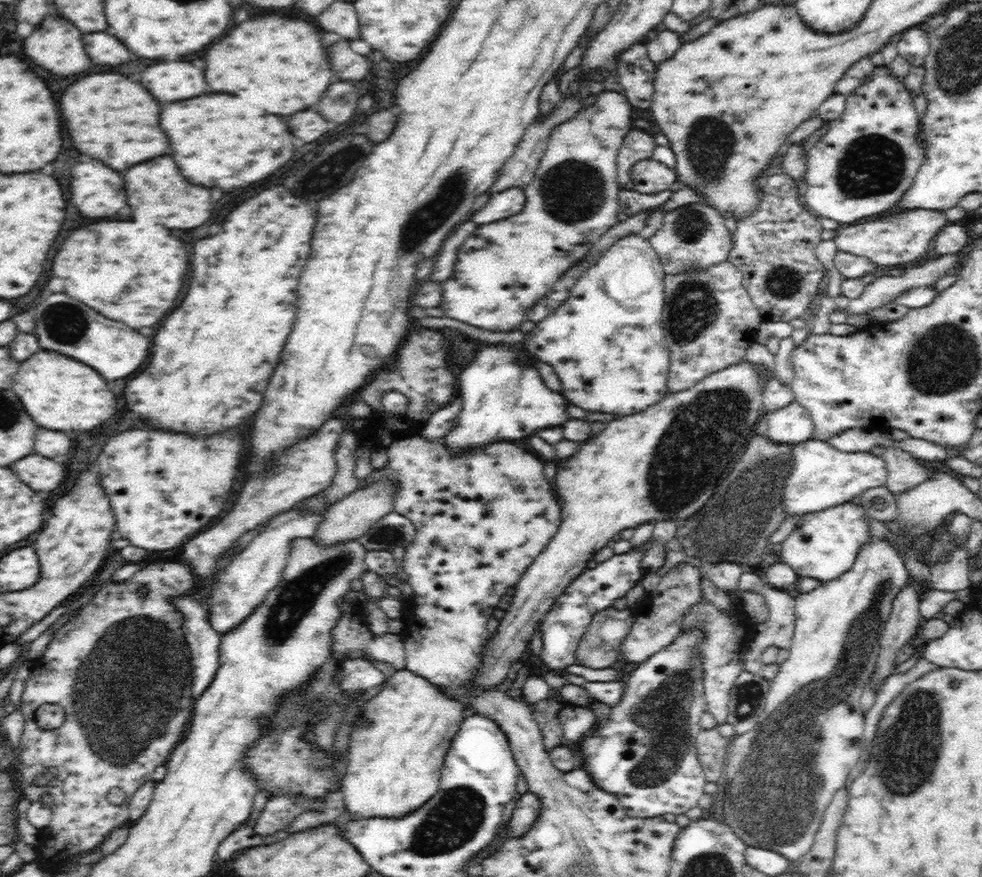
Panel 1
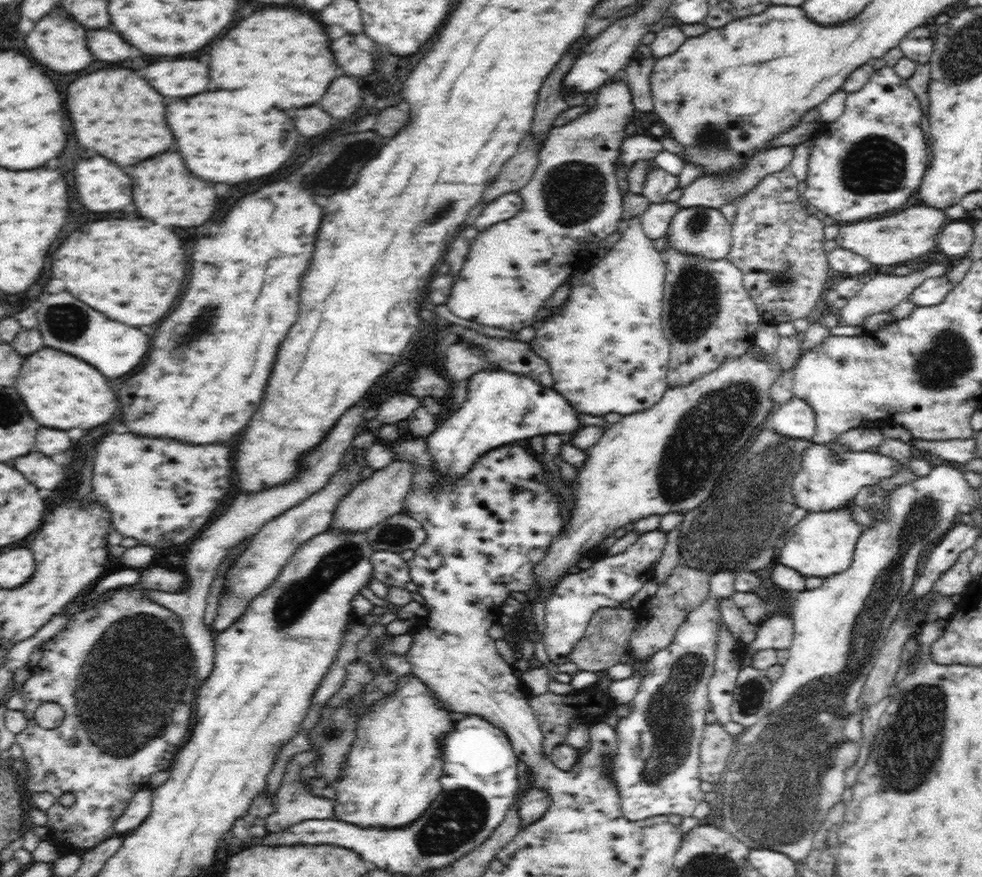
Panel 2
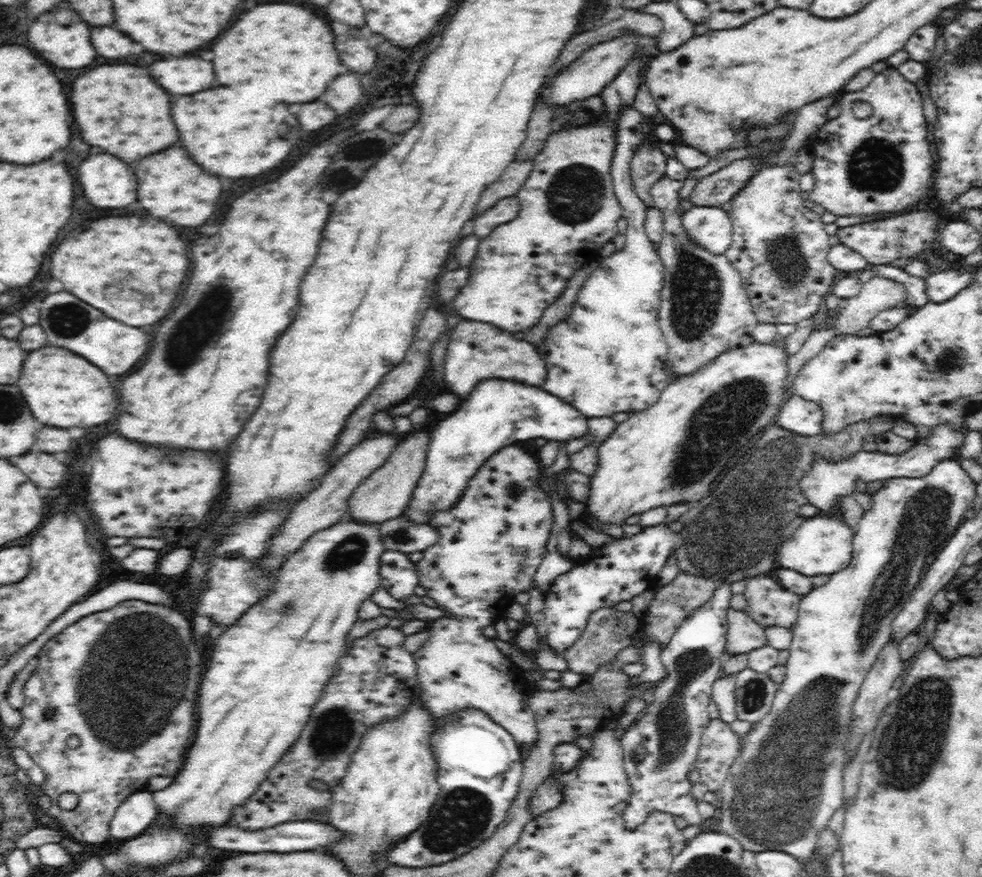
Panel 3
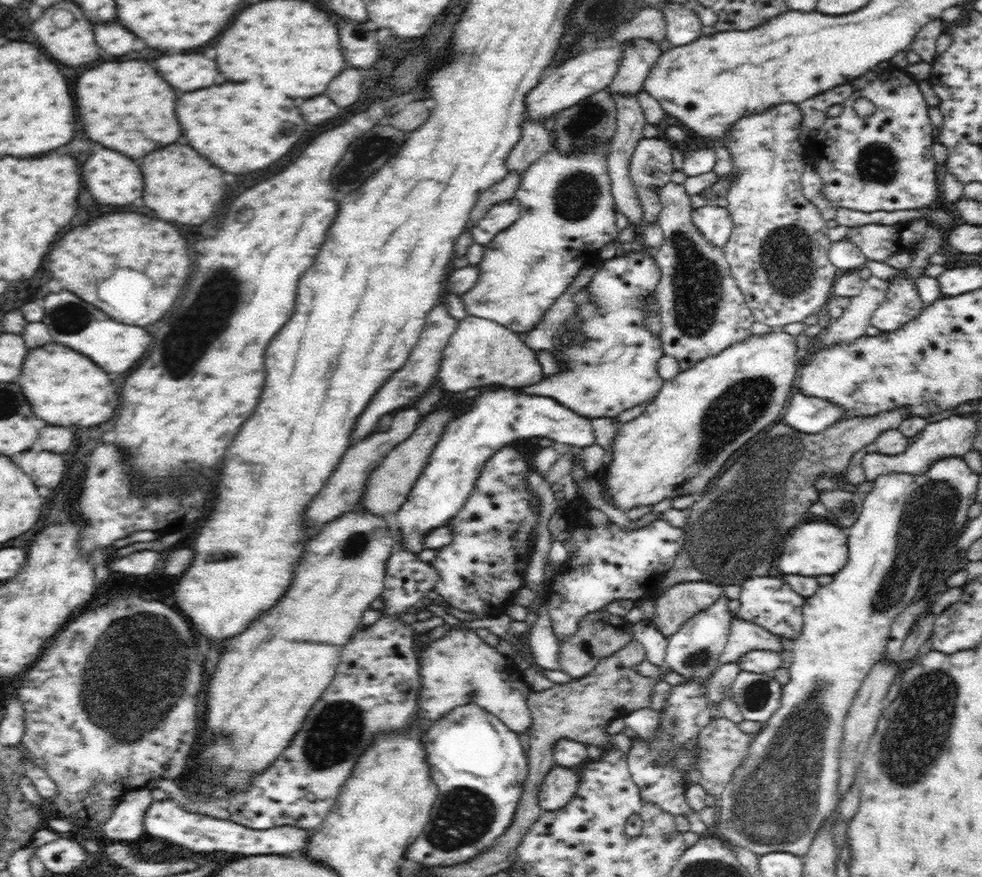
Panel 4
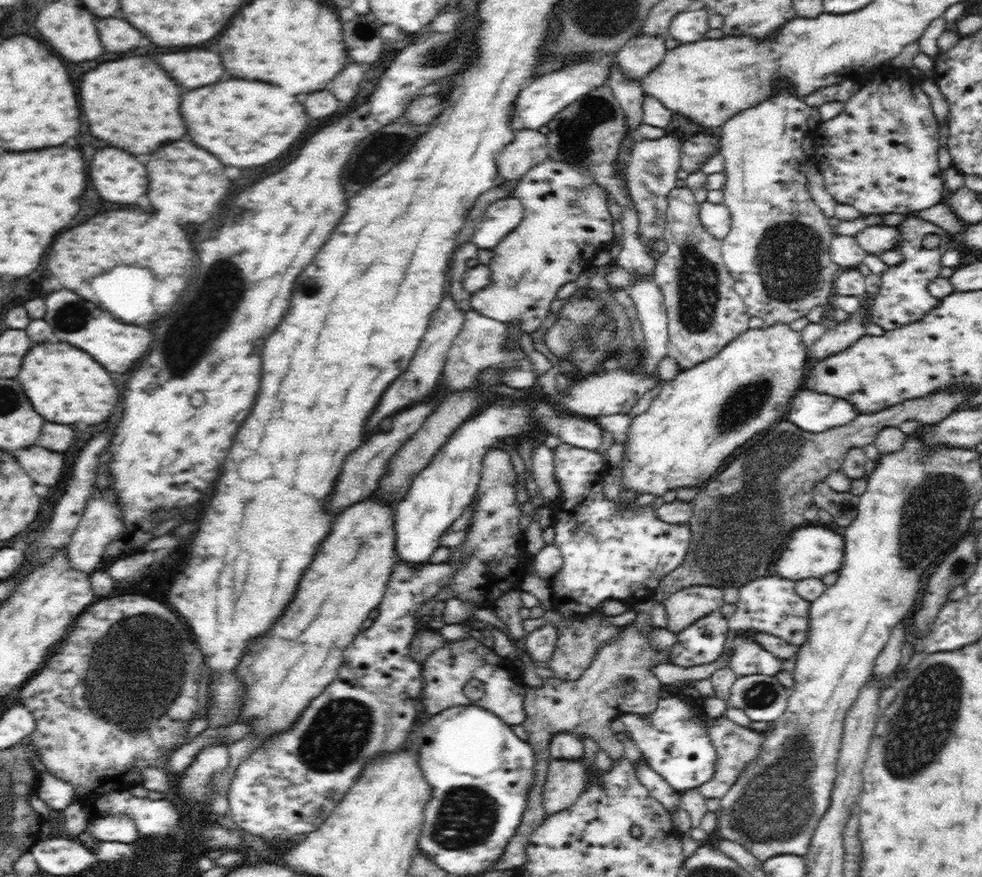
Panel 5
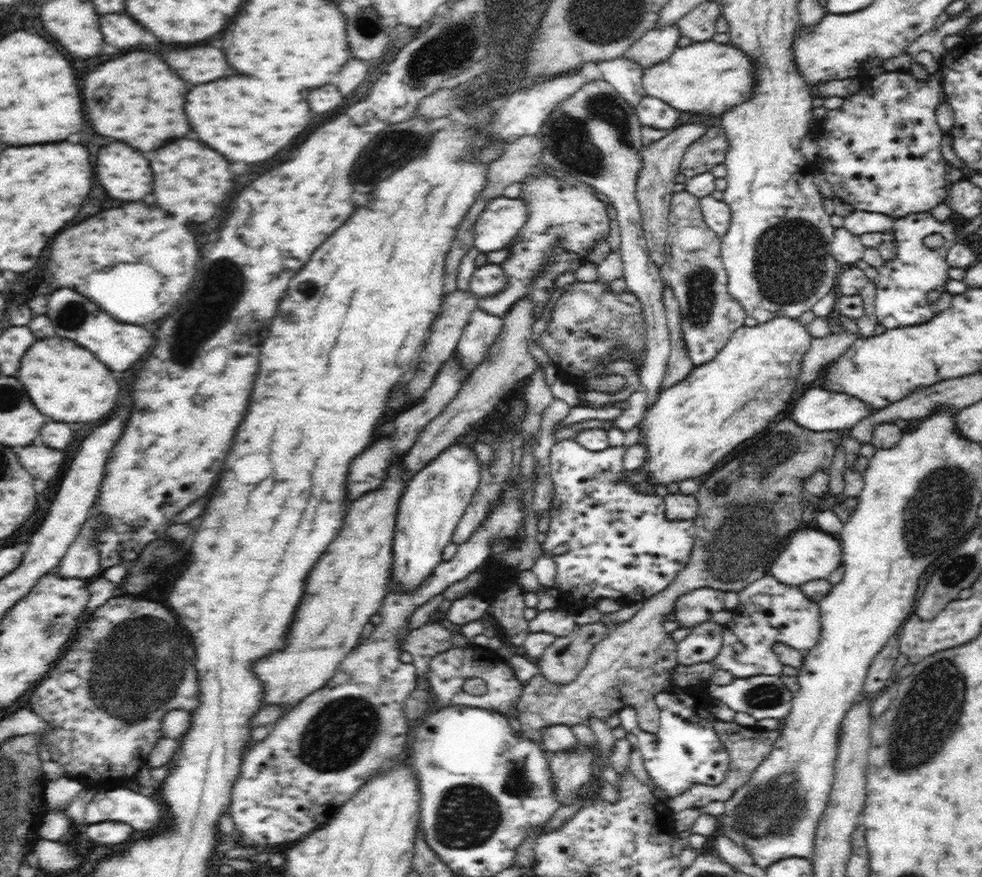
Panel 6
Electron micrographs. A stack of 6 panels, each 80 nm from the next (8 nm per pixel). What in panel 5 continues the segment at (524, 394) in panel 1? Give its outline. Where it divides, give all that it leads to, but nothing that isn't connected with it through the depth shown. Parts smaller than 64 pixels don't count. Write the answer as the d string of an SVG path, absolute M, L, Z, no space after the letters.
M506 398L492 399L485 404L473 417L465 420L456 430L452 431L450 438L446 441L434 455L434 458L426 465L426 468L413 478L408 492L404 494L402 500L393 509L395 521L395 543L397 559L415 567L416 565L427 565L431 554L438 548L440 537L448 532L448 528L457 521L468 506L473 502L475 492L479 487L481 462L488 450L494 449L496 442L502 442L504 438L519 436L524 433L543 431L547 434L559 435L562 443L597 450L602 444L603 429L594 423L592 419L583 418L571 412L564 413L559 408L554 407L550 399L542 399L538 402L530 401L510 401Z

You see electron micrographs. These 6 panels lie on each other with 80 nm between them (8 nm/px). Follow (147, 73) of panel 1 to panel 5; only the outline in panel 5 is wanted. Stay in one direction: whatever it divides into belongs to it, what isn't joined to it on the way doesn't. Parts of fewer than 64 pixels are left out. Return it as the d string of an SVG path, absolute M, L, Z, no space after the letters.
M208 50L174 52L158 58L162 68L184 88L200 88L228 78L218 54Z

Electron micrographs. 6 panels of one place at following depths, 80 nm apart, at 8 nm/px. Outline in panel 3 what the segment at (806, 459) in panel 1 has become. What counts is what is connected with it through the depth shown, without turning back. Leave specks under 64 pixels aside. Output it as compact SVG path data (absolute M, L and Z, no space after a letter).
M949 424L936 426L928 438L917 439L904 454L886 454L880 451L858 451L841 461L828 461L818 455L811 464L811 469L799 480L799 488L806 503L816 506L820 511L833 509L834 504L856 492L856 482L882 482L888 478L920 478L926 476L938 462L957 458L957 452L966 436L963 428L953 428Z

